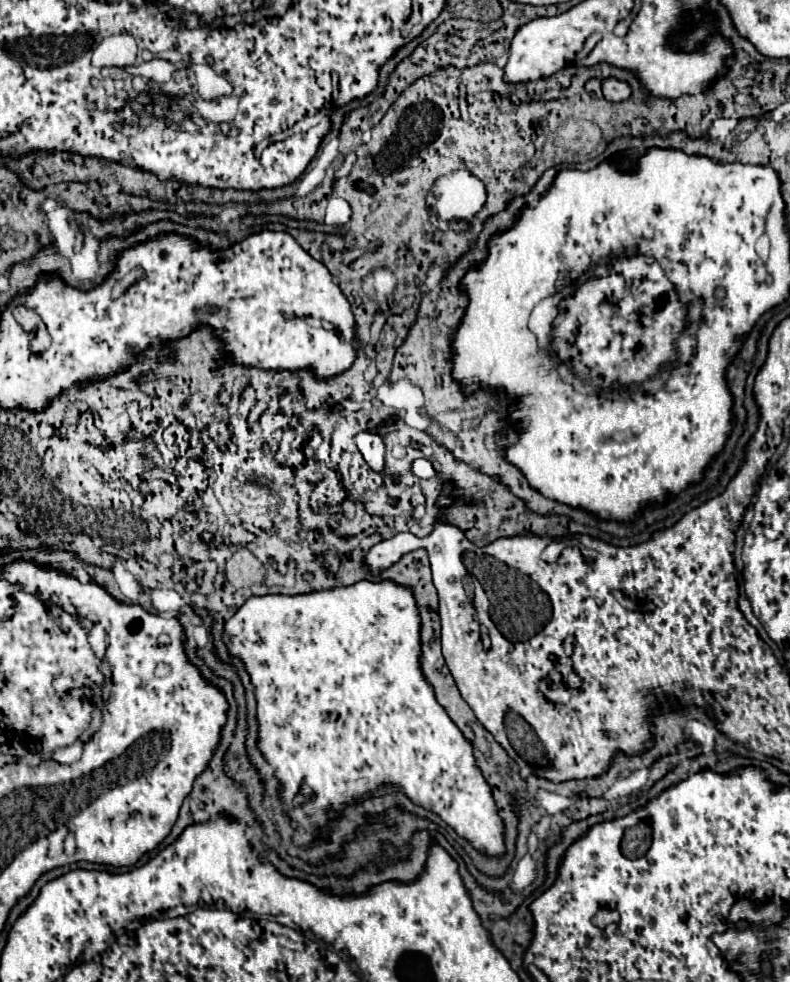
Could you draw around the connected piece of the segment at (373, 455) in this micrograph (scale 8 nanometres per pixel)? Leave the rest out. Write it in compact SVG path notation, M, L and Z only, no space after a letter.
M365 430L365 432L359 432L355 436L355 442L357 442L357 448L361 450L365 462L375 470L375 472L381 472L385 460L385 442L383 442L383 436L381 434L375 434L371 430Z

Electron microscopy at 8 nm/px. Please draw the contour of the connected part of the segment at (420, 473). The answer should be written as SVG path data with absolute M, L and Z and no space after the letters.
M415 460L413 462L413 472L421 479L430 479L437 476L437 470L429 460Z

